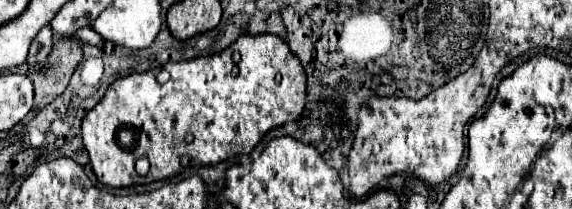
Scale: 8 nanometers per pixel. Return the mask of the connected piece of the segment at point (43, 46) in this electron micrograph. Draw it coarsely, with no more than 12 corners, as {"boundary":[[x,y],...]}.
{"boundary":[[52,27],[38,31],[28,63],[46,59],[54,45]]}

